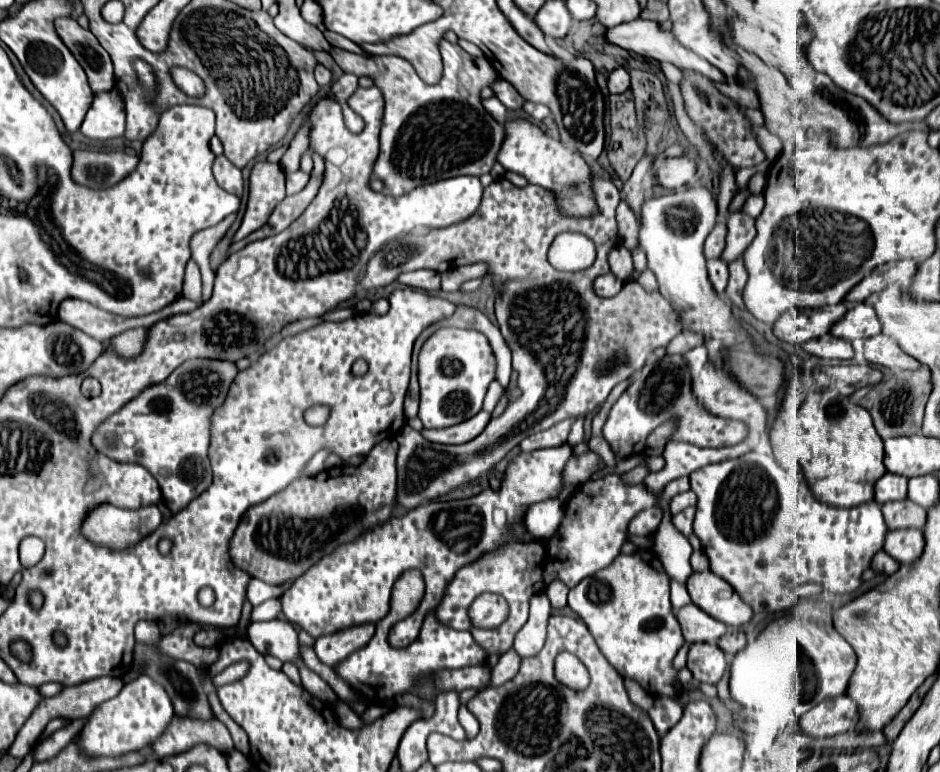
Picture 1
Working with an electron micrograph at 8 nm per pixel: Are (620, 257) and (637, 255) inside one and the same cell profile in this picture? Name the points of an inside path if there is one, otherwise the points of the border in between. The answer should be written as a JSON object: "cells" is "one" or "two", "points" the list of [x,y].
{"cells":"two","points":[[630,280],[630,277],[634,274],[635,271],[633,259],[631,258],[631,250]]}

